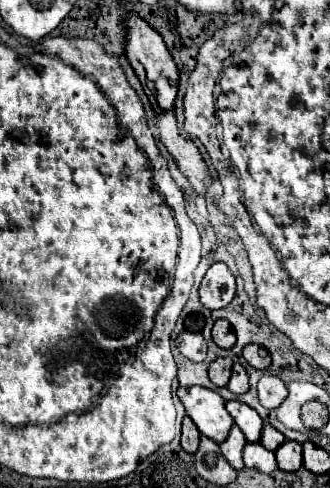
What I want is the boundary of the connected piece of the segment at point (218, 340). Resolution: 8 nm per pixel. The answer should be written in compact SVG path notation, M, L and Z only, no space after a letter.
M217 320L211 334L213 334L213 342L219 348L231 348L235 344L235 332L227 320Z

